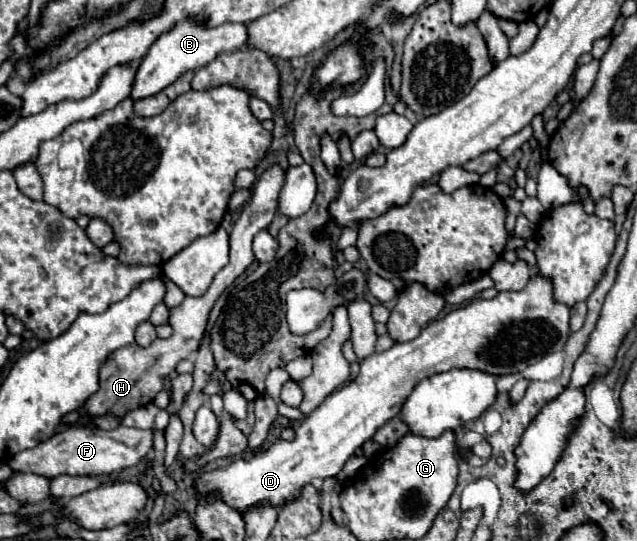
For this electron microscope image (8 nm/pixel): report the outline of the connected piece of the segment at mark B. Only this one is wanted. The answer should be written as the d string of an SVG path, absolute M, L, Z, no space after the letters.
M185 20L181 24L177 24L171 32L165 32L157 38L157 42L151 46L151 50L147 52L147 56L141 60L137 74L135 74L135 82L133 82L133 90L129 94L129 98L133 100L141 100L141 98L149 98L157 92L161 92L165 86L171 86L181 74L185 72L195 72L201 66L213 62L213 58L217 58L219 54L229 54L229 52L237 52L241 48L245 48L247 44L247 28L245 24L221 24L217 28L207 28L205 24L199 24L195 20Z

